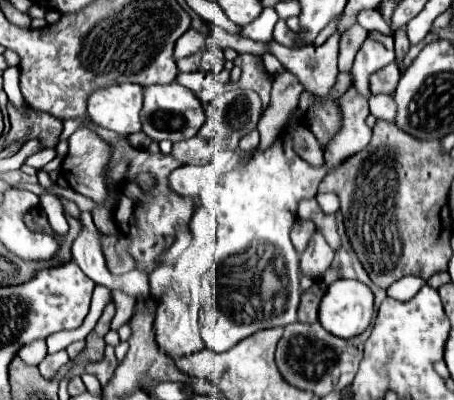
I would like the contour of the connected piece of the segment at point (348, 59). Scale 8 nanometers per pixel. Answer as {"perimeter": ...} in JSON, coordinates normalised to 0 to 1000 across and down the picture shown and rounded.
{"perimeter":[[[780,60],[771,75],[762,75],[762,85],[753,90],[753,105],[749,105],[749,145],[744,145],[749,180],[771,180],[771,170],[780,160],[780,140],[793,125],[793,115],[802,110],[806,90],[811,90],[811,80],[793,60]]]}

